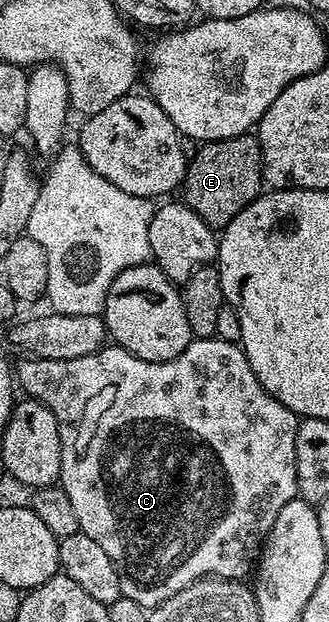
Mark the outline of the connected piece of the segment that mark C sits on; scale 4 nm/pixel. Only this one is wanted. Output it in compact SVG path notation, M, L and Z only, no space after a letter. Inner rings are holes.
M217 337L208 339L191 338L190 343L184 349L184 353L180 353L180 357L176 357L167 363L149 363L140 357L136 357L132 353L128 353L117 345L103 346L102 350L94 351L90 355L84 357L76 357L75 359L35 359L33 357L23 358L23 363L18 367L18 379L16 375L16 383L26 390L25 394L29 398L34 399L38 403L44 404L47 409L56 417L58 428L60 429L60 486L64 489L64 493L68 493L68 497L72 500L72 506L76 508L76 521L78 522L78 530L83 531L88 537L92 537L92 541L96 541L104 548L104 553L108 553L108 557L112 557L112 561L118 570L120 577L120 585L122 586L123 596L132 601L143 605L154 605L159 602L160 594L154 587L161 585L165 579L171 579L175 588L186 587L196 579L204 579L207 577L217 577L219 579L237 579L245 580L246 574L251 574L252 568L255 566L256 560L259 558L263 543L269 535L272 525L276 521L276 517L280 513L280 509L284 509L284 505L296 498L298 494L297 487L297 467L296 467L296 435L299 422L299 416L293 411L287 409L283 403L276 401L276 397L272 397L264 389L264 385L260 385L260 381L256 377L256 373L252 373L252 365L248 365L248 357L243 353L241 346L237 343L229 343Z

